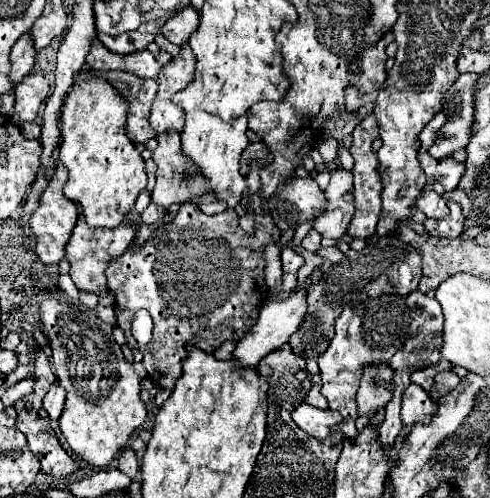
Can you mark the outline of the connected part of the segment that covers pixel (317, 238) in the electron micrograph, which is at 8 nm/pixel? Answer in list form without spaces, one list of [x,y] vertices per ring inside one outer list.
[[[311,231],[305,235],[305,239],[301,241],[301,247],[307,251],[317,251],[321,245],[321,235],[317,235],[317,231]]]

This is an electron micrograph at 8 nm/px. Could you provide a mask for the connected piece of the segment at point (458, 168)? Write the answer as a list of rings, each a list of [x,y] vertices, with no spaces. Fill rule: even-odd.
[[[427,151],[419,155],[421,167],[425,175],[429,177],[427,189],[441,189],[441,191],[453,191],[463,175],[465,165],[461,161],[455,161],[453,157],[443,157],[443,159],[433,159]]]

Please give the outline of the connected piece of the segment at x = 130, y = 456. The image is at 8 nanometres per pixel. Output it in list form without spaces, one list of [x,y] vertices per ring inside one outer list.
[[[125,449],[119,457],[119,469],[129,475],[131,479],[137,477],[137,471],[139,471],[139,463],[137,463],[137,457],[135,457],[135,451],[133,449]]]

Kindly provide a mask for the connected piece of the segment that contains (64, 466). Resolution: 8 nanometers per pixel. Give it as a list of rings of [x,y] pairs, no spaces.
[[[15,403],[15,409],[17,409],[17,429],[25,433],[29,449],[39,457],[41,471],[45,475],[69,477],[81,469],[81,463],[77,463],[61,447],[51,423],[27,415],[23,409],[23,403]]]

